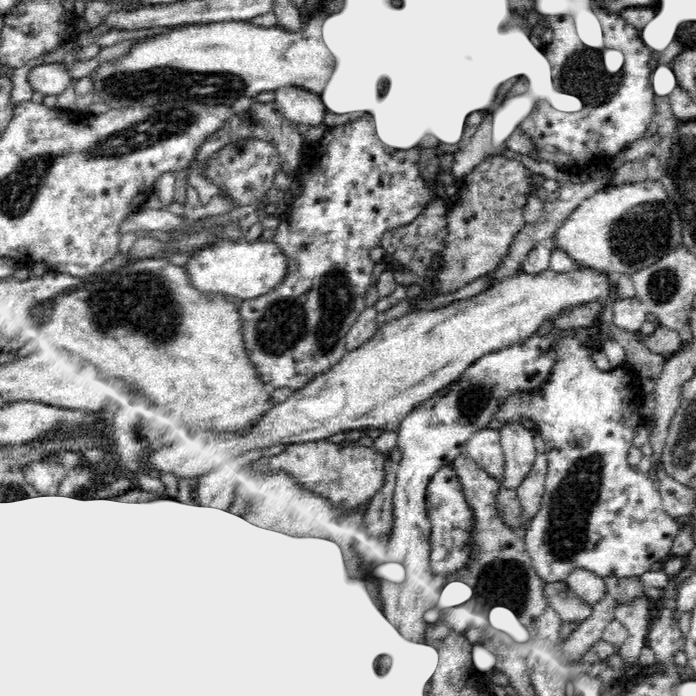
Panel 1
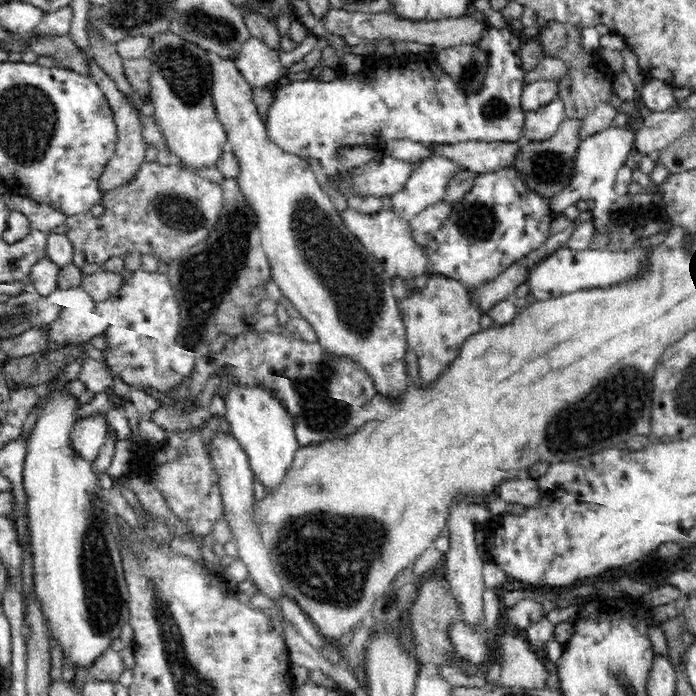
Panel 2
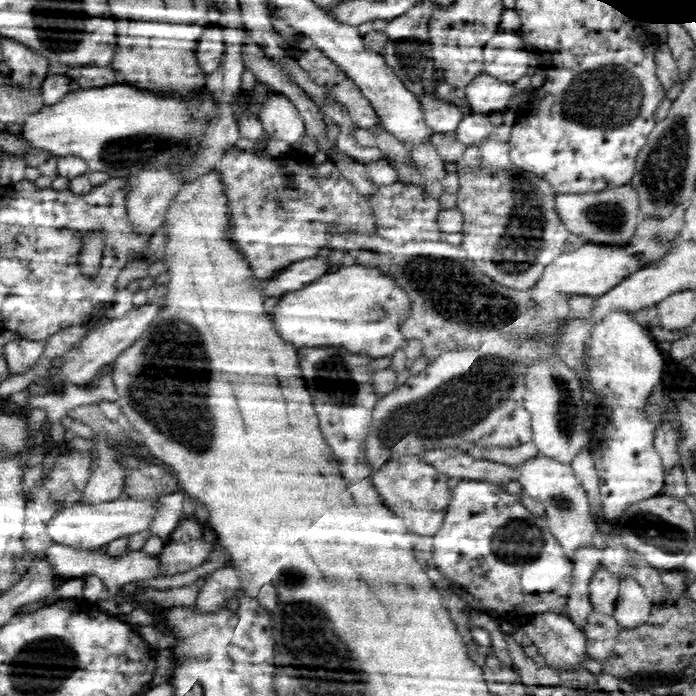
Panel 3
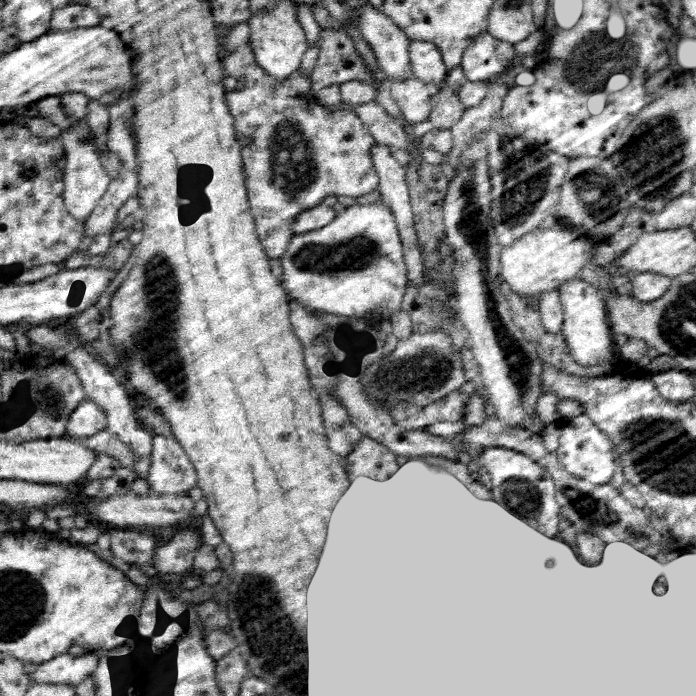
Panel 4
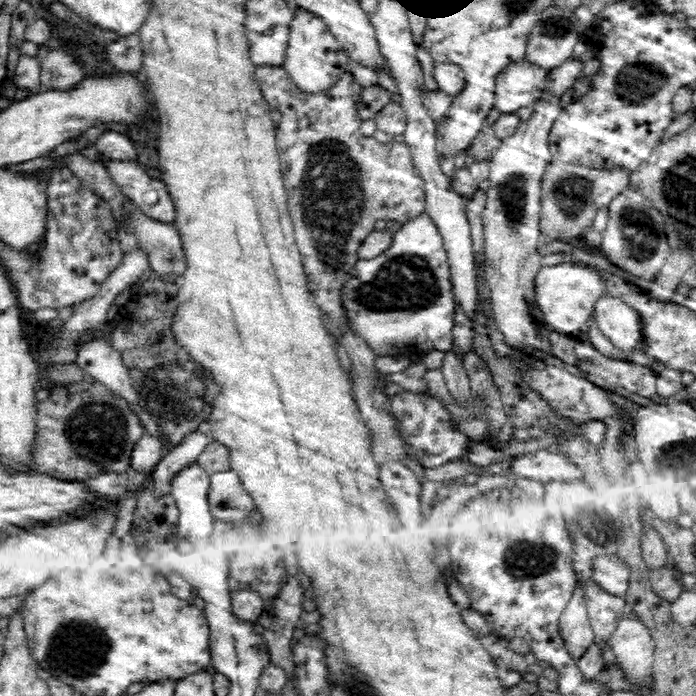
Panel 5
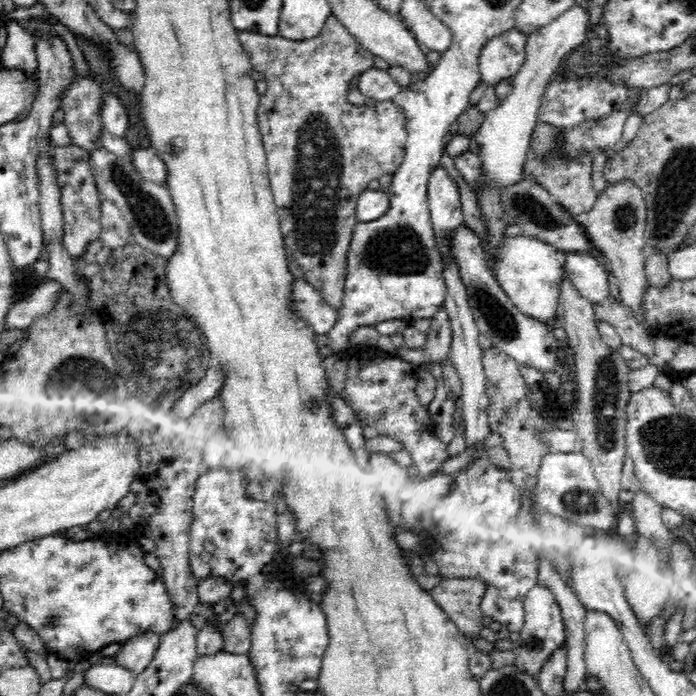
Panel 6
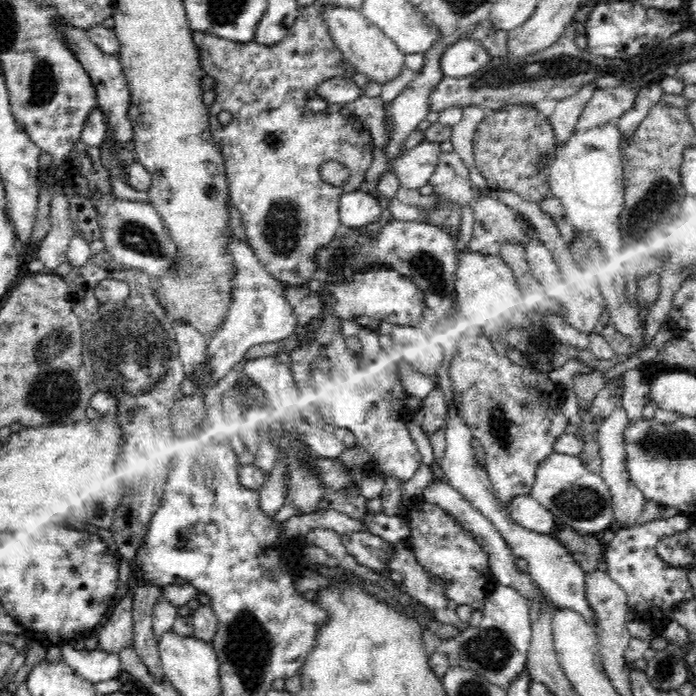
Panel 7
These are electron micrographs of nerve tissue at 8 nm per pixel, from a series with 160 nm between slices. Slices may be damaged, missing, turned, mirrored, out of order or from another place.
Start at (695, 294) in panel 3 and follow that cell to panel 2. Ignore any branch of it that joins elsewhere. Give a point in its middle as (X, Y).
(260, 64)

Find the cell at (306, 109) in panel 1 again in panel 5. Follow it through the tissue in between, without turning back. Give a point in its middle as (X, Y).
(314, 62)

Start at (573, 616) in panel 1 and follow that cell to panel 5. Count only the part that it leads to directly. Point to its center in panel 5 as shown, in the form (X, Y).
(612, 574)

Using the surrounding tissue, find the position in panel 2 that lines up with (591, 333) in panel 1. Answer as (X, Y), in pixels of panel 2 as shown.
(286, 105)

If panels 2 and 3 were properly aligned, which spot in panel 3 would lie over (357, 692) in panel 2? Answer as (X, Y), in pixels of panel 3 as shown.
(34, 403)

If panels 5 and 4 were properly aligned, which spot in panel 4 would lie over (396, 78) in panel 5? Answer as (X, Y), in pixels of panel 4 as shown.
(360, 46)

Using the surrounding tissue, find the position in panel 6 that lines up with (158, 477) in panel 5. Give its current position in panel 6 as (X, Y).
(150, 440)

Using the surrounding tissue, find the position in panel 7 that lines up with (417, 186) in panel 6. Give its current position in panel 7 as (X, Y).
(385, 192)

